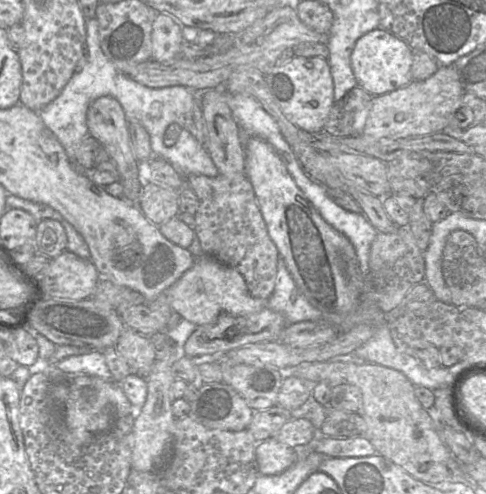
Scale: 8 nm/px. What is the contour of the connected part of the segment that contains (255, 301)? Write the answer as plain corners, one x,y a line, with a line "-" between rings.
206,255
196,257
194,264
167,289
167,302
183,319
196,326
211,324
222,313
242,316
259,312
266,307
266,301
250,295
243,276
236,269

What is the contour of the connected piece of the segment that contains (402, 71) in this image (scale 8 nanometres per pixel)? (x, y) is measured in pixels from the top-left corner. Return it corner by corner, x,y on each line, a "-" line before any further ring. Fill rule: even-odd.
381,28
374,29
359,38
351,54
351,65
358,86
372,96
387,94
407,86
412,81
412,63
413,50
409,45

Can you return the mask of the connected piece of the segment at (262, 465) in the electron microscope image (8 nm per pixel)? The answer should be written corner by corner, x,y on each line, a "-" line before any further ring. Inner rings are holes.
271,437
258,442
255,448
258,471
262,475
277,475
296,460
296,451

